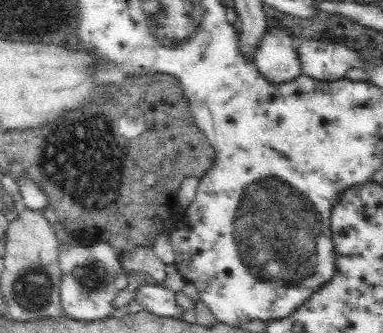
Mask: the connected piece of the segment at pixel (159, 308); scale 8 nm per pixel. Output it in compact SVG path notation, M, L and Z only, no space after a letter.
M139 285L131 291L131 298L139 303L141 310L153 315L175 317L182 312L175 301L175 293L162 285Z

